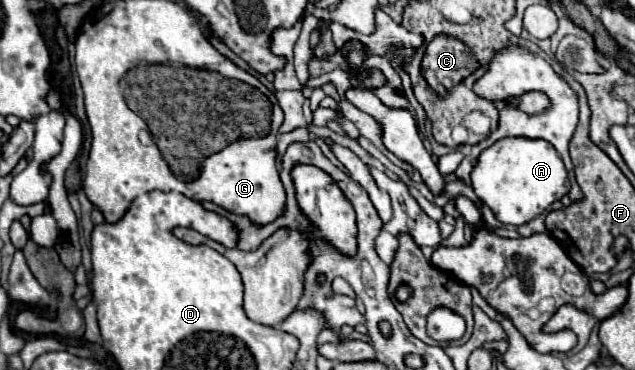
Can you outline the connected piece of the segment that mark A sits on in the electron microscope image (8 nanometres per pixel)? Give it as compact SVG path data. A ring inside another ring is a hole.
M500 139L484 149L472 171L472 189L504 225L524 225L570 191L560 155L542 139Z

